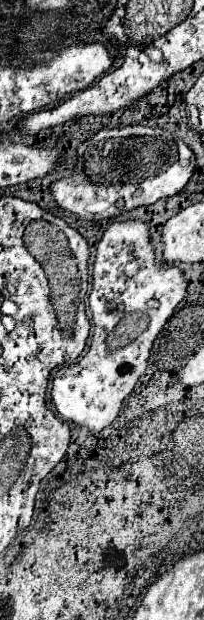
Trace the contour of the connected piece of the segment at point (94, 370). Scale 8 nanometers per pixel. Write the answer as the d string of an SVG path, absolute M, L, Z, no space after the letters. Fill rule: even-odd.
M116 221L104 231L92 267L92 291L88 295L88 309L92 315L92 339L88 351L76 359L74 365L56 369L52 379L52 403L64 421L86 427L90 433L100 433L118 417L124 397L132 393L136 381L146 371L150 347L156 335L172 315L174 307L184 299L186 285L188 283L184 281L178 267L158 267L146 223Z

